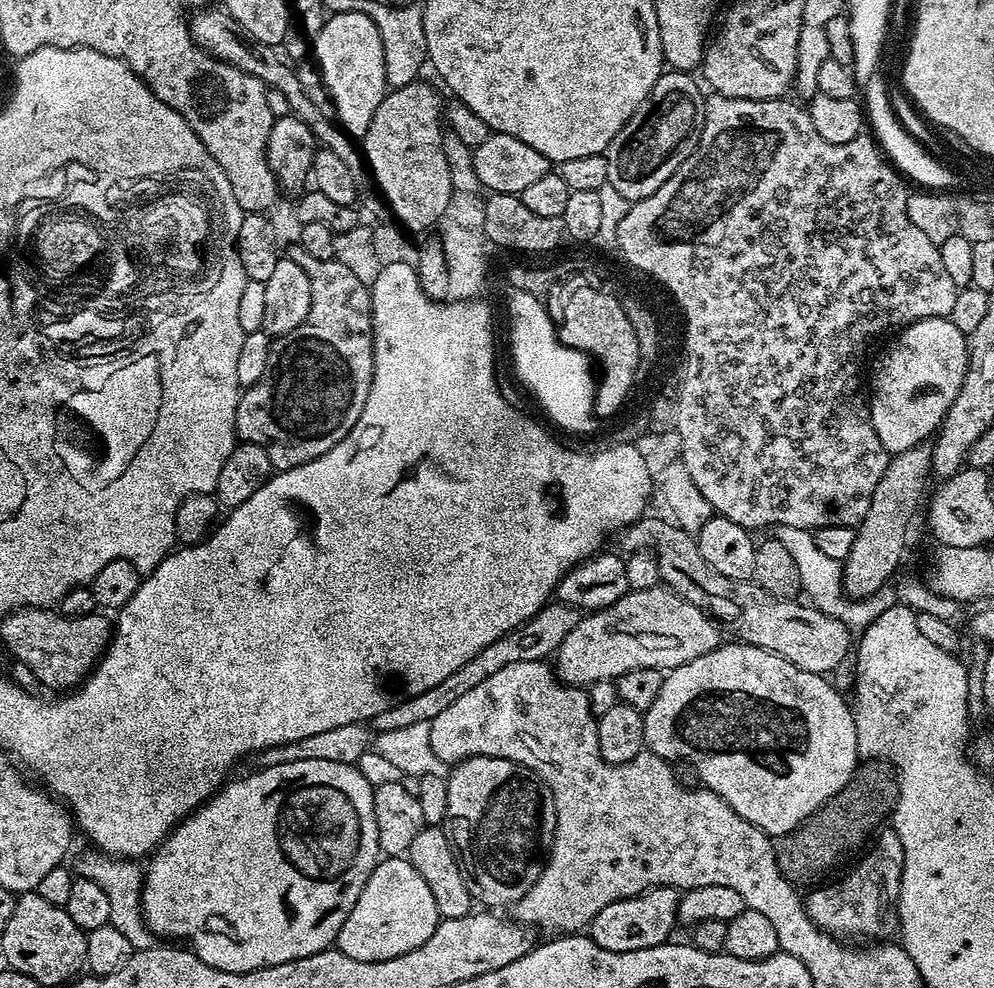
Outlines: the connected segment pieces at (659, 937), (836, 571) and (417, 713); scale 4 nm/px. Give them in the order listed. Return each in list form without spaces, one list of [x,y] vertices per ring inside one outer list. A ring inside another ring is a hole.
[[[649,888],[639,896],[602,906],[602,910],[598,910],[590,925],[592,941],[602,946],[602,950],[611,952],[646,950],[650,946],[667,944],[671,937],[668,935],[678,928],[680,897],[681,893],[675,888]]]
[[[779,525],[776,536],[798,566],[801,589],[806,596],[810,596],[808,598],[813,607],[858,632],[879,619],[884,609],[883,603],[880,604],[876,598],[851,600],[843,591],[843,563],[820,550],[815,535],[809,529]]]
[[[559,602],[545,604],[538,610],[538,614],[534,614],[534,618],[530,618],[526,623],[510,630],[502,638],[498,638],[498,642],[490,642],[490,646],[486,646],[486,650],[478,650],[478,654],[474,654],[474,658],[470,658],[470,662],[458,666],[458,670],[454,670],[454,674],[449,674],[447,678],[442,678],[442,682],[438,682],[438,686],[430,686],[430,690],[422,690],[422,694],[405,696],[397,700],[394,706],[382,710],[382,714],[372,717],[371,727],[379,733],[438,718],[438,714],[442,714],[442,710],[446,710],[457,698],[462,698],[462,694],[474,690],[474,686],[478,686],[478,682],[482,682],[490,674],[500,670],[502,666],[508,666],[510,662],[544,660],[548,658],[548,655],[551,657],[570,630],[581,620],[581,617],[581,609]]]

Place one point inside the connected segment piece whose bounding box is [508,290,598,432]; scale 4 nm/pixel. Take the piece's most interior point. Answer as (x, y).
(560, 377)

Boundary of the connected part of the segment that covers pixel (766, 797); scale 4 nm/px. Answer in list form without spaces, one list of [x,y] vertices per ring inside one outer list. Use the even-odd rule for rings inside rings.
[[[751,642],[740,644],[721,643],[719,647],[694,658],[684,665],[671,669],[662,682],[662,690],[658,690],[658,698],[644,712],[644,742],[647,751],[655,753],[666,761],[689,760],[700,775],[699,783],[712,792],[718,793],[724,801],[731,805],[739,816],[746,818],[751,824],[758,826],[773,838],[783,838],[804,823],[808,817],[827,804],[833,796],[853,783],[858,772],[858,734],[856,733],[856,716],[848,709],[848,704],[827,684],[825,677],[818,672],[802,670],[777,652],[760,648]]]

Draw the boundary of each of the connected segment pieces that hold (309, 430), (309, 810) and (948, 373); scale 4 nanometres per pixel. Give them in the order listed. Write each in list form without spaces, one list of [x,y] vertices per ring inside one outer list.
[[[302,251],[295,253],[294,259],[298,266],[306,272],[306,277],[310,282],[310,310],[306,314],[305,320],[294,330],[290,330],[282,336],[275,337],[272,341],[272,353],[268,359],[266,370],[262,378],[258,378],[256,384],[249,384],[240,393],[238,402],[238,414],[236,415],[236,431],[239,439],[244,442],[269,442],[268,440],[277,440],[280,444],[300,444],[300,448],[305,453],[305,457],[321,456],[326,450],[330,450],[342,438],[348,436],[348,432],[358,422],[362,414],[362,406],[366,406],[366,398],[370,394],[372,385],[372,371],[374,370],[374,350],[372,349],[372,293],[369,285],[358,282],[358,277],[349,270],[348,267],[342,266],[338,259],[323,260],[314,258],[310,254]]]
[[[326,758],[281,759],[278,764],[270,764],[252,772],[249,776],[229,779],[215,794],[204,801],[195,811],[191,811],[161,841],[155,852],[147,857],[142,872],[140,908],[144,911],[144,923],[157,937],[173,936],[173,941],[187,942],[202,962],[227,972],[249,972],[266,966],[278,966],[310,954],[318,954],[331,949],[336,944],[336,935],[342,930],[362,886],[380,863],[382,853],[378,842],[378,822],[374,818],[373,786],[359,772],[356,764],[343,764]]]
[[[946,316],[916,320],[897,336],[900,337],[889,346],[888,353],[880,360],[880,369],[876,372],[876,385],[872,388],[872,400],[870,399],[872,425],[882,446],[890,454],[910,450],[914,445],[927,441],[939,429],[962,386],[962,378],[968,369],[970,347],[966,333],[958,330],[958,326],[954,326],[951,318]]]

